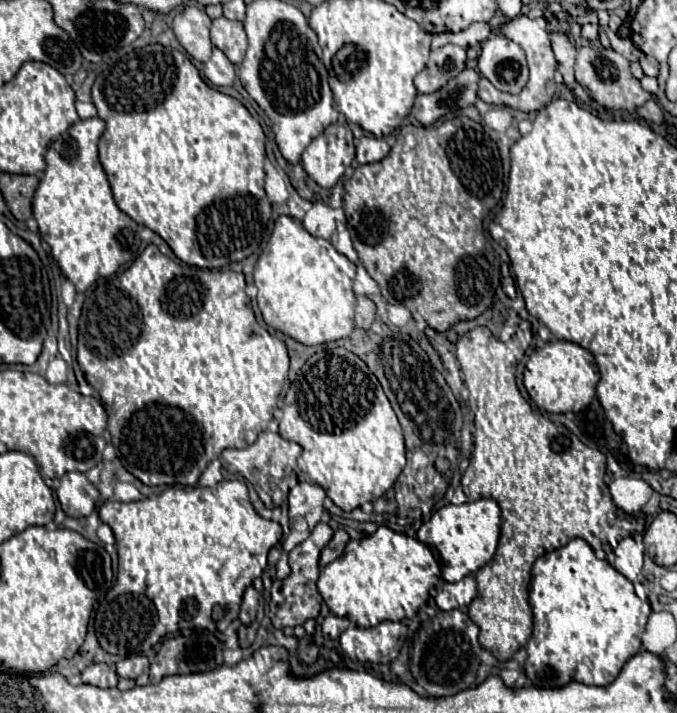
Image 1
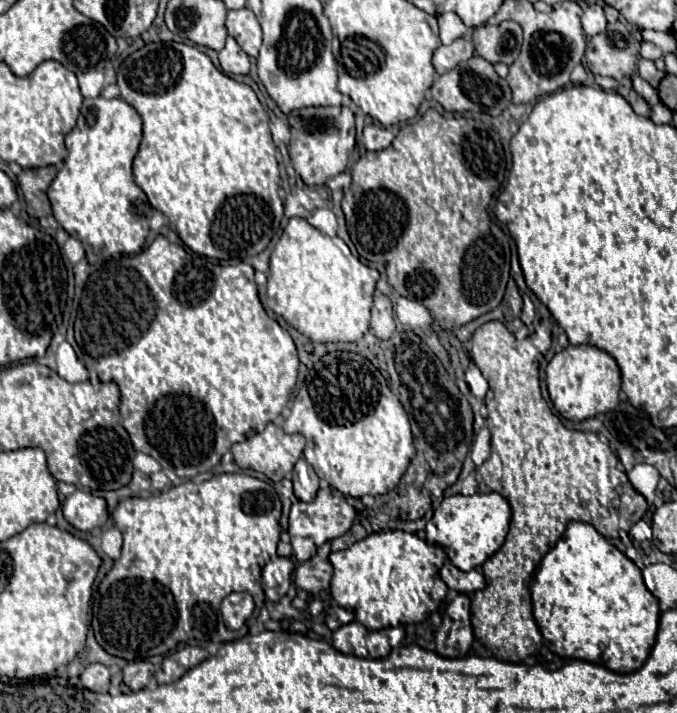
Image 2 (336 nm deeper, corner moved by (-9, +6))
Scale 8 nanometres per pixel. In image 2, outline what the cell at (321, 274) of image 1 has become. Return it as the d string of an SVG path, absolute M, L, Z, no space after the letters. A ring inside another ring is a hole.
M292 217L270 255L268 307L314 343L360 341L370 325L370 309L376 281L378 271L362 265L358 258L350 253L348 245L342 239L324 235L302 217Z

